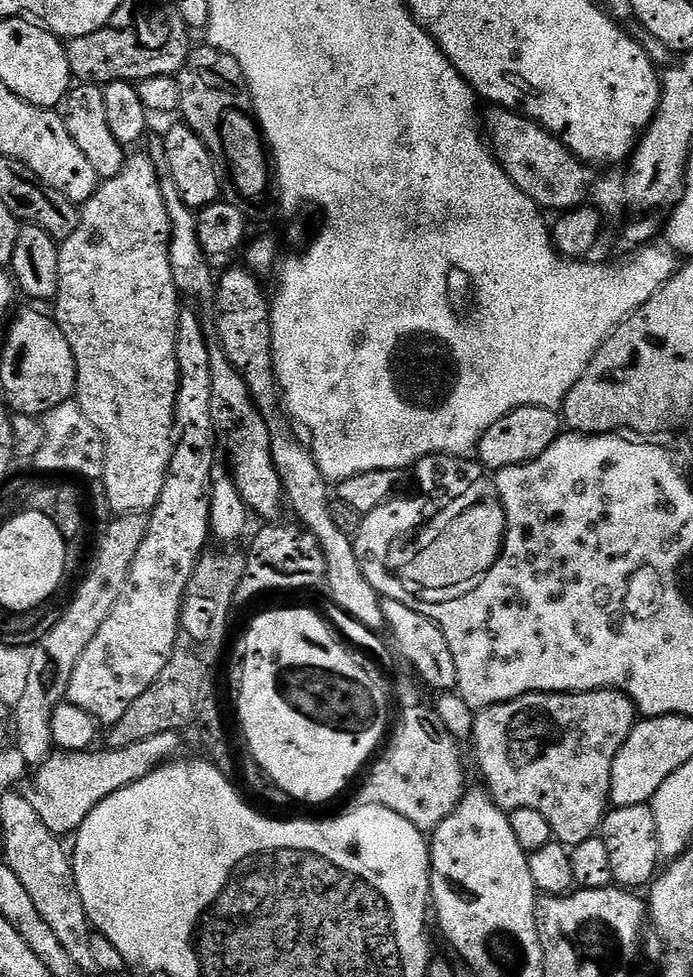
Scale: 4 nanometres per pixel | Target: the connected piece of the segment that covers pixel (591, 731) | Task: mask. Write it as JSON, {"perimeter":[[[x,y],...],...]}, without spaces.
{"perimeter":[[[603,688],[593,692],[527,692],[524,696],[507,700],[505,704],[495,704],[477,711],[470,740],[471,743],[476,743],[476,764],[484,775],[485,782],[483,783],[486,785],[488,795],[492,798],[492,803],[505,810],[514,808],[538,810],[538,814],[542,814],[542,818],[550,822],[553,837],[571,849],[586,842],[586,838],[597,835],[600,823],[604,820],[604,813],[610,808],[608,795],[610,794],[610,770],[614,766],[614,758],[618,758],[618,750],[622,750],[622,742],[626,742],[626,738],[637,722],[638,713],[632,705],[632,700],[626,693],[616,692],[613,688]]]}

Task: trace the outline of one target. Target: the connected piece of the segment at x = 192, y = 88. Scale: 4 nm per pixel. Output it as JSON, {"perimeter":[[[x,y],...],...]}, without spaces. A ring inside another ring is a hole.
{"perimeter":[[[211,46],[193,47],[186,58],[182,70],[178,74],[180,82],[180,111],[183,123],[203,138],[209,146],[220,144],[220,123],[228,111],[247,109],[252,102],[252,94],[248,90],[248,81],[244,79],[244,71],[233,56],[225,57],[222,50]]]}

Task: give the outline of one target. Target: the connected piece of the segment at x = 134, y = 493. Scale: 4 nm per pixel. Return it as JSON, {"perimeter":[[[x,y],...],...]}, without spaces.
{"perimeter":[[[147,154],[141,156],[129,155],[124,161],[122,170],[114,178],[103,181],[96,192],[89,198],[86,203],[80,208],[80,221],[78,222],[78,230],[74,230],[74,234],[70,234],[70,238],[66,238],[60,245],[60,253],[58,254],[58,294],[54,301],[54,319],[57,326],[62,330],[62,334],[66,334],[66,342],[70,342],[70,350],[74,354],[74,362],[76,363],[76,395],[75,403],[79,404],[82,414],[86,414],[86,418],[90,418],[93,428],[98,430],[98,434],[104,439],[104,449],[106,450],[106,458],[104,459],[104,475],[102,477],[102,485],[104,484],[104,496],[108,499],[108,508],[112,514],[116,516],[139,516],[141,514],[151,513],[152,508],[158,502],[158,498],[162,494],[162,486],[166,482],[166,474],[170,470],[170,460],[172,458],[172,450],[174,447],[174,429],[176,428],[176,395],[178,394],[178,354],[176,353],[176,343],[178,342],[178,322],[180,321],[180,313],[182,311],[181,293],[176,290],[174,282],[174,274],[170,270],[170,250],[168,243],[172,237],[170,230],[170,218],[166,214],[166,202],[162,202],[162,190],[160,189],[160,176],[156,171],[156,163],[152,161],[152,157]]]}

